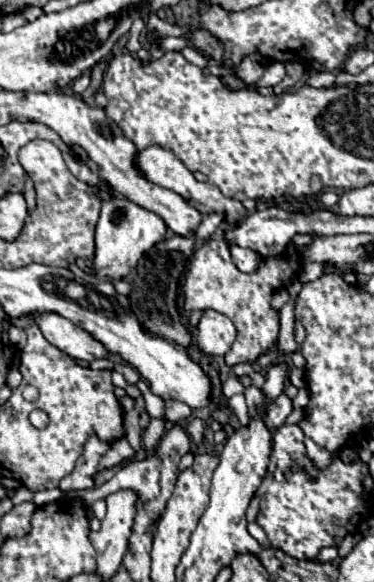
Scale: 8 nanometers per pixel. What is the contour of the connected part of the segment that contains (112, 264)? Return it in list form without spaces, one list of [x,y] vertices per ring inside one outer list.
[[[117,197],[103,201],[101,217],[95,227],[95,257],[89,261],[89,273],[93,273],[95,277],[123,279],[131,273],[131,269],[135,269],[143,253],[147,253],[155,243],[163,239],[165,231],[167,225],[159,215],[137,207],[129,199]]]

